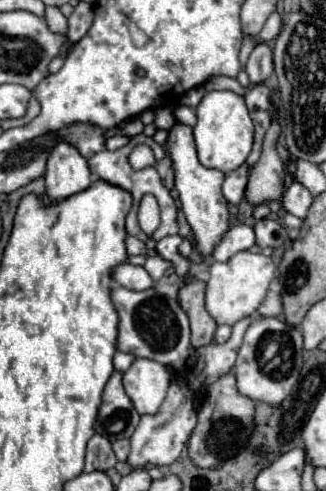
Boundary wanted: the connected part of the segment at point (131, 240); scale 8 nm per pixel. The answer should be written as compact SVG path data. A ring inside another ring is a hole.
M128 236L126 238L126 252L128 256L134 256L134 254L150 254L150 250L146 248L146 244L134 236Z

